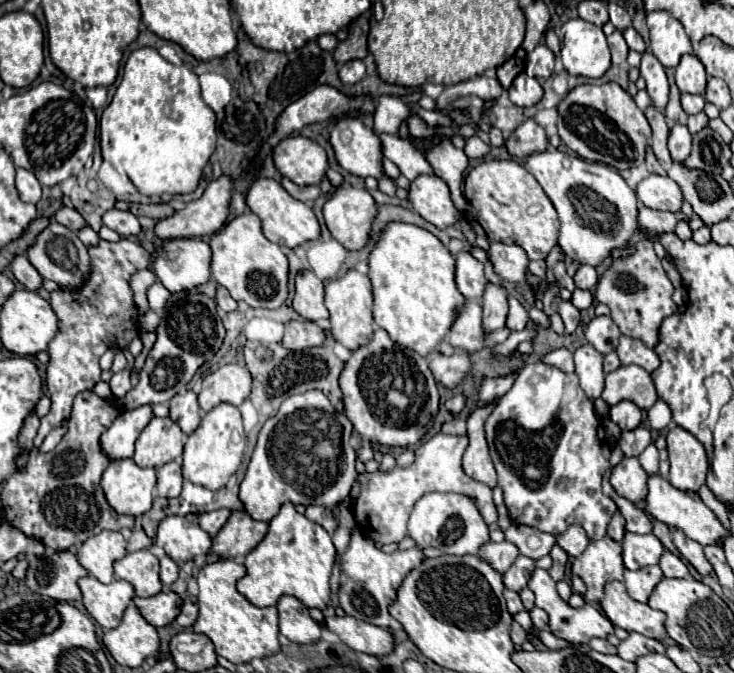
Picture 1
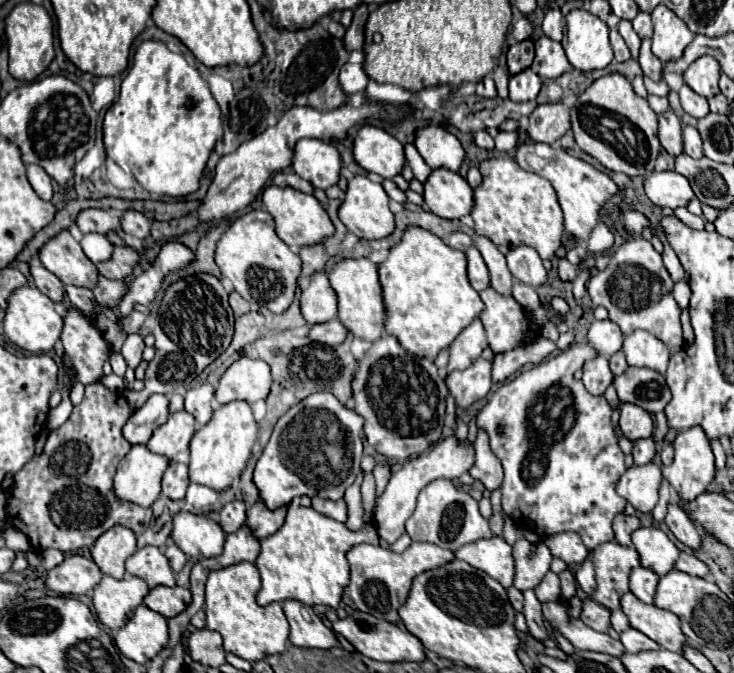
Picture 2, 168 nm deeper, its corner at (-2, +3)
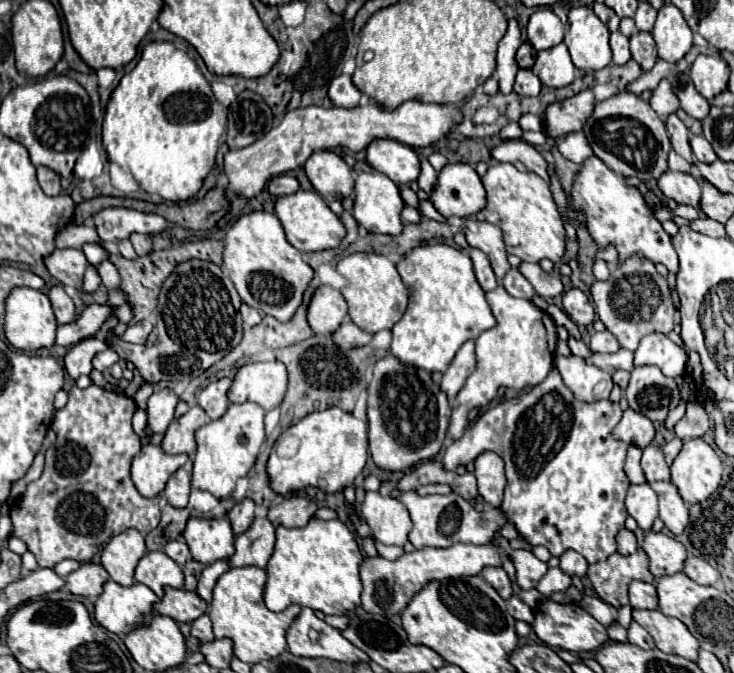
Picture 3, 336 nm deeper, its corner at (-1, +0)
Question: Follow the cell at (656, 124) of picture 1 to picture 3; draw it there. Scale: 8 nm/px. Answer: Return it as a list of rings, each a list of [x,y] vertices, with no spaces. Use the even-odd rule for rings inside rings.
[[[669,115],[667,121],[665,121],[665,127],[667,127],[667,133],[669,133],[669,141],[673,145],[673,149],[689,163],[695,161],[695,155],[691,153],[691,147],[689,147],[689,129],[683,125],[683,121],[677,117],[677,115]]]

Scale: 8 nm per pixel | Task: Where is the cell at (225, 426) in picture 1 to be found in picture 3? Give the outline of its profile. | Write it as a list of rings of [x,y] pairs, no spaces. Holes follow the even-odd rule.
[[[257,403],[229,405],[227,413],[221,419],[203,425],[195,433],[197,453],[195,453],[193,477],[191,477],[193,489],[209,491],[217,499],[229,497],[235,491],[237,479],[245,477],[249,473],[249,469],[253,467],[255,457],[259,453],[259,447],[265,439],[263,415],[265,415],[265,411]]]

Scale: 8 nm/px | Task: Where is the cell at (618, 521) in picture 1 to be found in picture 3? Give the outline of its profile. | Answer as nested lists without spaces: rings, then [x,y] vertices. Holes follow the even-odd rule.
[[[619,529],[617,533],[617,553],[621,555],[631,555],[637,551],[637,539],[635,539],[635,533],[629,531],[629,529]]]

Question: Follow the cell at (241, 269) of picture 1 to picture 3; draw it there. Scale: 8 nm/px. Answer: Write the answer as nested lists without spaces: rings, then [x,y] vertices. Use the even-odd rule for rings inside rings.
[[[253,211],[239,217],[225,235],[223,271],[231,277],[243,303],[277,321],[289,321],[297,311],[303,291],[313,279],[313,269],[303,259],[303,253],[287,243],[281,221],[273,213]]]

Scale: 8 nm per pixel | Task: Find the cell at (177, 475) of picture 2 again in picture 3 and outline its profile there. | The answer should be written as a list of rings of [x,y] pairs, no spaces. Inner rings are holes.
[[[177,469],[167,485],[165,485],[165,499],[173,505],[173,507],[185,507],[187,501],[189,501],[189,491],[191,491],[191,477],[185,469]]]

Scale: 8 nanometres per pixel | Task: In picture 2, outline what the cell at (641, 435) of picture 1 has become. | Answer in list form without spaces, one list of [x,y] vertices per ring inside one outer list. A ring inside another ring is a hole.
[[[644,438],[644,440],[638,440],[634,442],[634,464],[640,466],[640,464],[650,464],[656,456],[656,444],[652,438]]]

